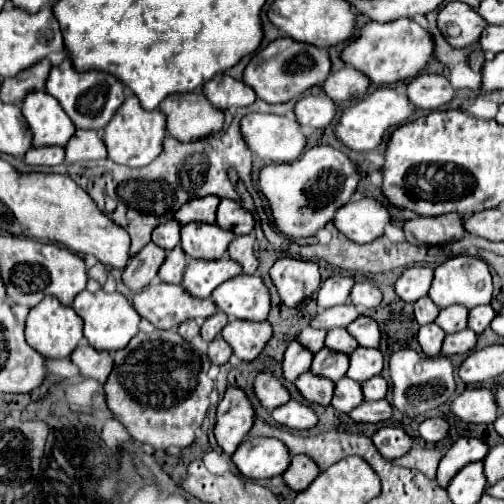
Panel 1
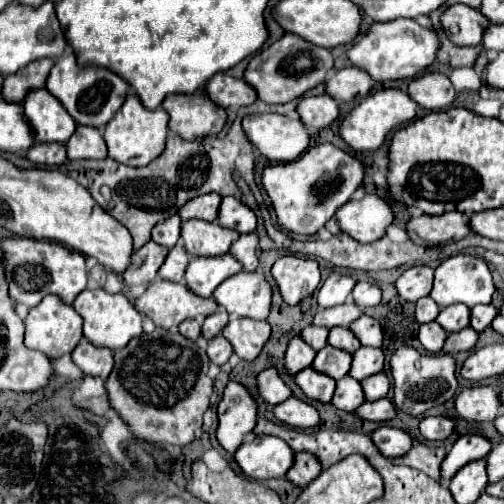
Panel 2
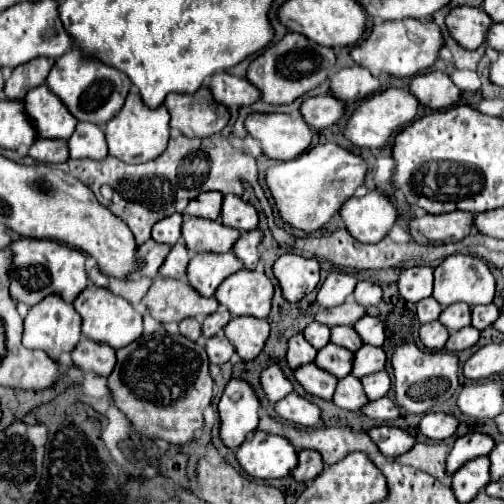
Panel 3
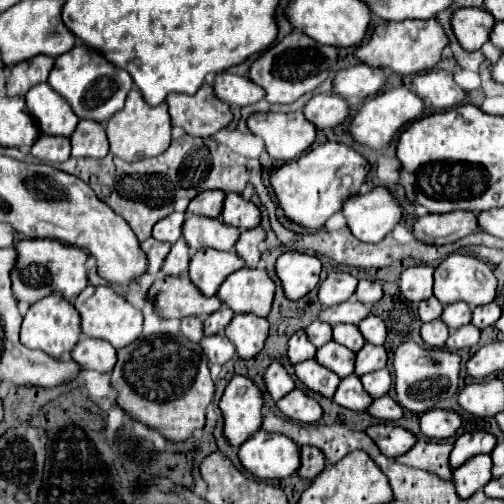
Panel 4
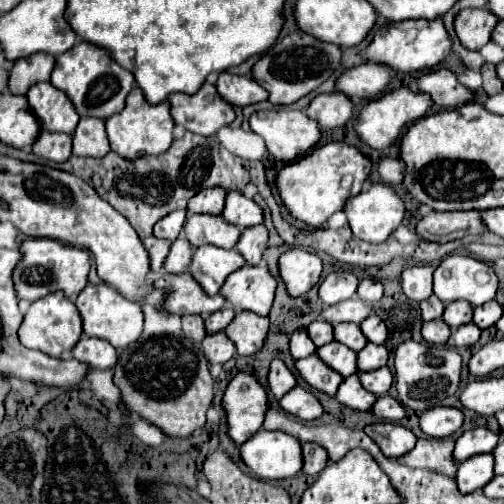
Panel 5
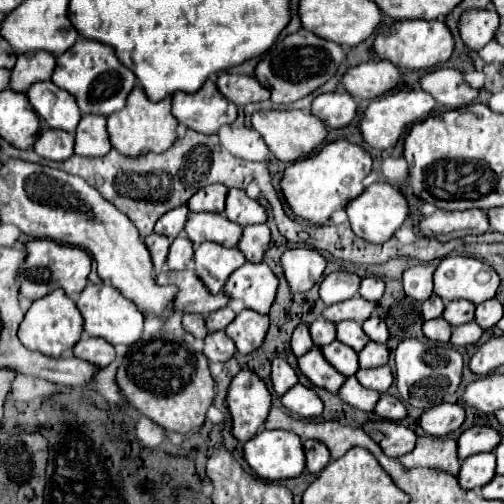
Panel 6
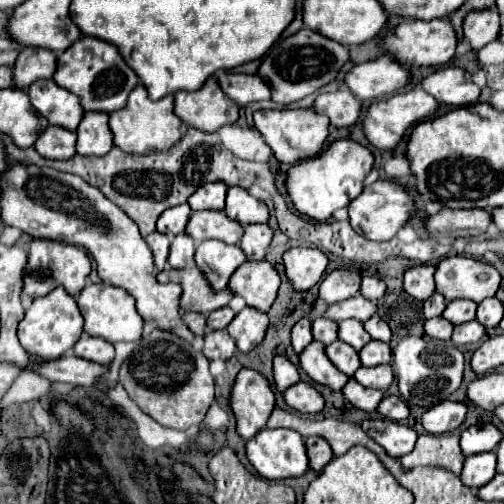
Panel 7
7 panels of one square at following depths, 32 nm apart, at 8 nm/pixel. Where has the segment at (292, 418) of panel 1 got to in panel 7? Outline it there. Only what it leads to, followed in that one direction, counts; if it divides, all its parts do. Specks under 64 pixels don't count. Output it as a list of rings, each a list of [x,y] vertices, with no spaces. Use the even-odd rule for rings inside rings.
[[[304,382],[290,386],[284,392],[284,402],[302,414],[318,414],[324,408],[324,398],[316,392],[312,384],[304,384]]]

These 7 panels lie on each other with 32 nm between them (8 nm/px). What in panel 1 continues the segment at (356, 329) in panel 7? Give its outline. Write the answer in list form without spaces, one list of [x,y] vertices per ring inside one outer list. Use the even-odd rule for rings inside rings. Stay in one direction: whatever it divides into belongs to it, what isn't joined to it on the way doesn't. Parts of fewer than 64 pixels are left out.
[[[334,328],[326,334],[326,340],[324,340],[324,346],[330,348],[332,352],[342,352],[342,354],[352,354],[358,344],[356,340],[352,340],[352,336],[344,330],[344,328]]]

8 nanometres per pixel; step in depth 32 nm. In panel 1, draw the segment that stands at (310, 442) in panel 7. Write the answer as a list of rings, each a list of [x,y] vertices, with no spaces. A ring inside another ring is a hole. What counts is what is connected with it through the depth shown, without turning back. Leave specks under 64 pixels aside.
[[[292,456],[290,466],[282,474],[282,480],[294,492],[304,492],[316,476],[318,476],[318,466],[308,456]]]

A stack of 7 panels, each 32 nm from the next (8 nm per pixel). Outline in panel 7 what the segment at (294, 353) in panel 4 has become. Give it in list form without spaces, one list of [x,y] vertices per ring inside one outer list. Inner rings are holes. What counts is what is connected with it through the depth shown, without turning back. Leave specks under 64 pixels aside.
[[[300,320],[294,328],[292,328],[292,348],[294,352],[304,352],[304,348],[312,342],[312,330],[310,330],[310,322],[308,320]]]

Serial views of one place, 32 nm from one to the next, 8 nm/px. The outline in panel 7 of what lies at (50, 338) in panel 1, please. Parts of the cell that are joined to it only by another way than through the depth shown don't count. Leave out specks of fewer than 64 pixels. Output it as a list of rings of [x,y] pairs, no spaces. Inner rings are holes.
[[[54,288],[50,294],[36,298],[18,326],[20,344],[30,354],[36,354],[46,360],[60,358],[68,348],[72,348],[80,340],[80,334],[82,334],[82,314],[78,310],[76,300],[68,296],[64,288]]]

